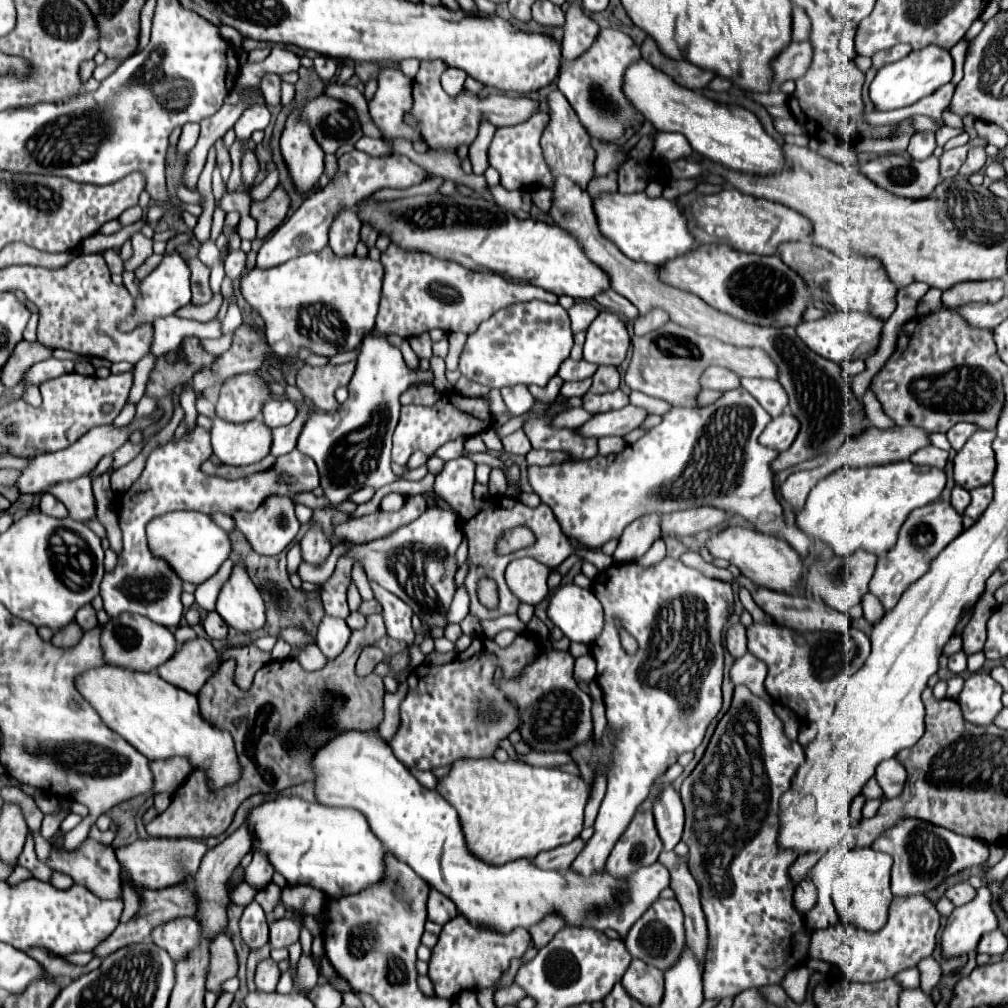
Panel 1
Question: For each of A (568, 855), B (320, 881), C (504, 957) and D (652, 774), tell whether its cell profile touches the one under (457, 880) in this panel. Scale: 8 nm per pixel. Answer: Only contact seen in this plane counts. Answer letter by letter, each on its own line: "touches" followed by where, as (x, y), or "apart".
A: touches (549, 868)
B: touches (362, 815)
C: touches (487, 926)
D: touches (585, 875)

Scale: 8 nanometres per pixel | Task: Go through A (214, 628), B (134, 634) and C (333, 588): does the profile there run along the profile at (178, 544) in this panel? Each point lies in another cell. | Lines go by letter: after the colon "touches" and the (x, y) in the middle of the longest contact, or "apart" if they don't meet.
A: apart
B: apart
C: apart

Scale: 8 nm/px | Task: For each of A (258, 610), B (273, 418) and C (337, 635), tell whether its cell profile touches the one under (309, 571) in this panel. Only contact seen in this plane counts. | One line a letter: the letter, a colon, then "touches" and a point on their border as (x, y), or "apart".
A: apart
B: apart
C: apart

